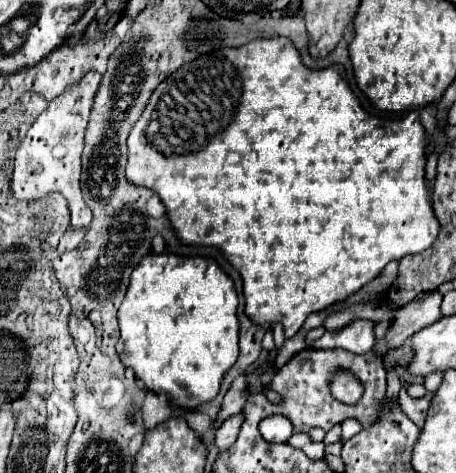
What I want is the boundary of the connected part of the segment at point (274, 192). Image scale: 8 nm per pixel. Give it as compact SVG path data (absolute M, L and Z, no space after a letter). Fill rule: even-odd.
M262 38L238 48L222 48L198 56L194 62L178 68L174 74L170 74L170 78L162 80L162 84L158 84L150 96L142 116L130 130L124 176L130 184L150 188L158 194L180 244L214 246L240 272L246 298L244 312L254 324L272 326L280 322L284 326L286 338L292 338L302 328L308 314L346 300L350 294L372 282L388 262L400 260L406 254L418 254L432 246L440 228L430 204L428 180L424 178L424 148L426 132L416 110L408 110L396 116L372 116L360 106L358 98L350 90L342 66L334 64L318 72L308 70L300 62L300 54L288 38Z

